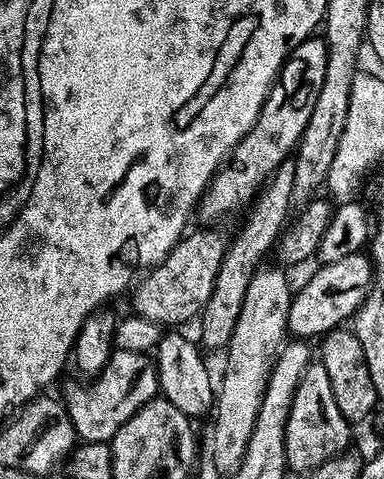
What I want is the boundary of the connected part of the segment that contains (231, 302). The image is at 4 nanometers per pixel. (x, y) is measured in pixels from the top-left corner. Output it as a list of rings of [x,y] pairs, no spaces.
[[[288,161],[275,168],[275,172],[268,178],[267,182],[259,188],[253,202],[246,208],[247,216],[243,219],[243,224],[239,227],[239,232],[228,242],[227,251],[223,255],[221,269],[217,271],[217,281],[213,281],[213,293],[209,293],[209,301],[202,309],[201,318],[198,320],[200,325],[200,335],[198,342],[202,344],[208,352],[222,352],[227,347],[233,337],[234,326],[237,325],[238,314],[241,313],[242,301],[245,300],[245,291],[249,286],[249,281],[268,257],[269,252],[274,248],[279,240],[279,236],[289,223],[291,209],[293,209],[293,181],[295,180],[295,164]]]

